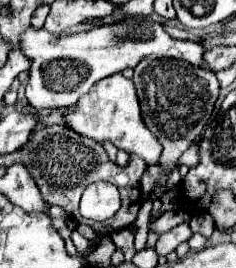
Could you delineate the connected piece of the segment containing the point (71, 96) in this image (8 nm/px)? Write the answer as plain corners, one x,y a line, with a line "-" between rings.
124,19
114,25
96,27
76,35
52,35
48,31
34,31
22,35
22,51
32,59
30,79
26,85
26,99
32,107
70,107
90,87
126,67
136,67
142,59
182,59
196,67
208,67
204,61
202,43
172,39
160,23
152,19

